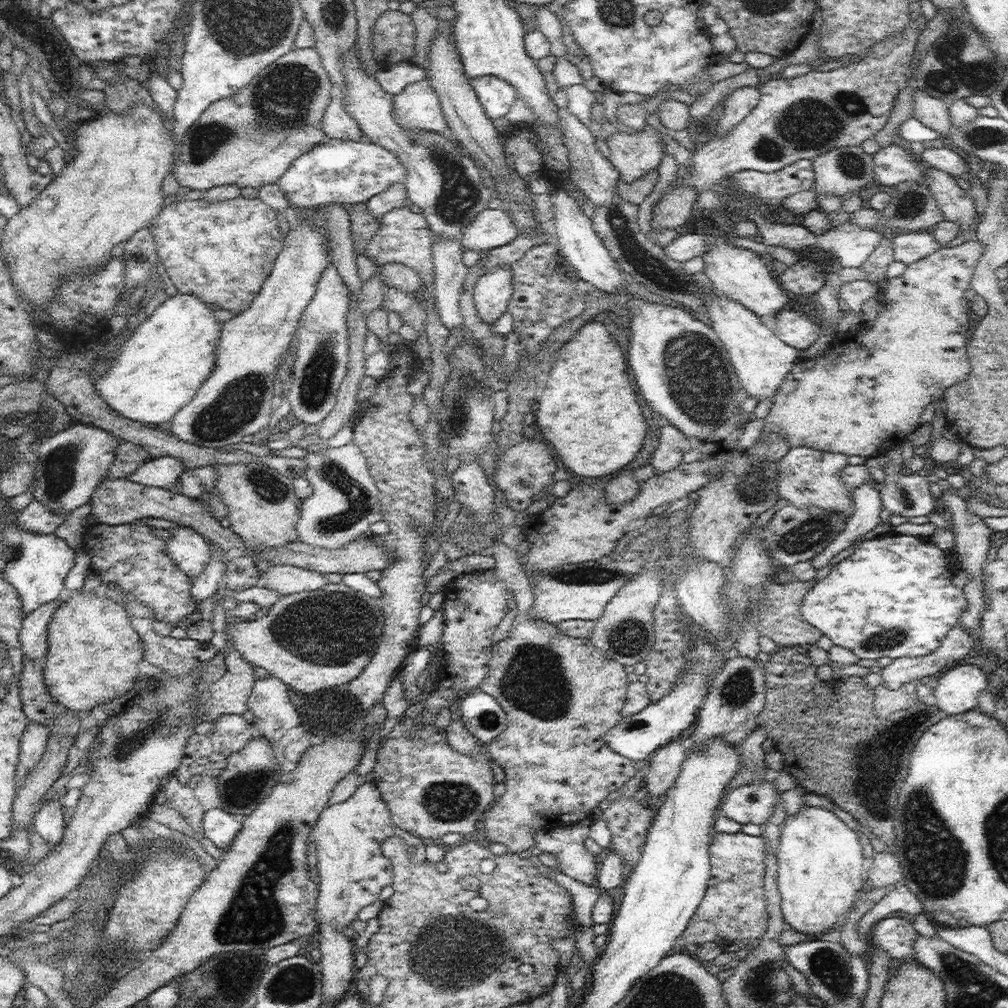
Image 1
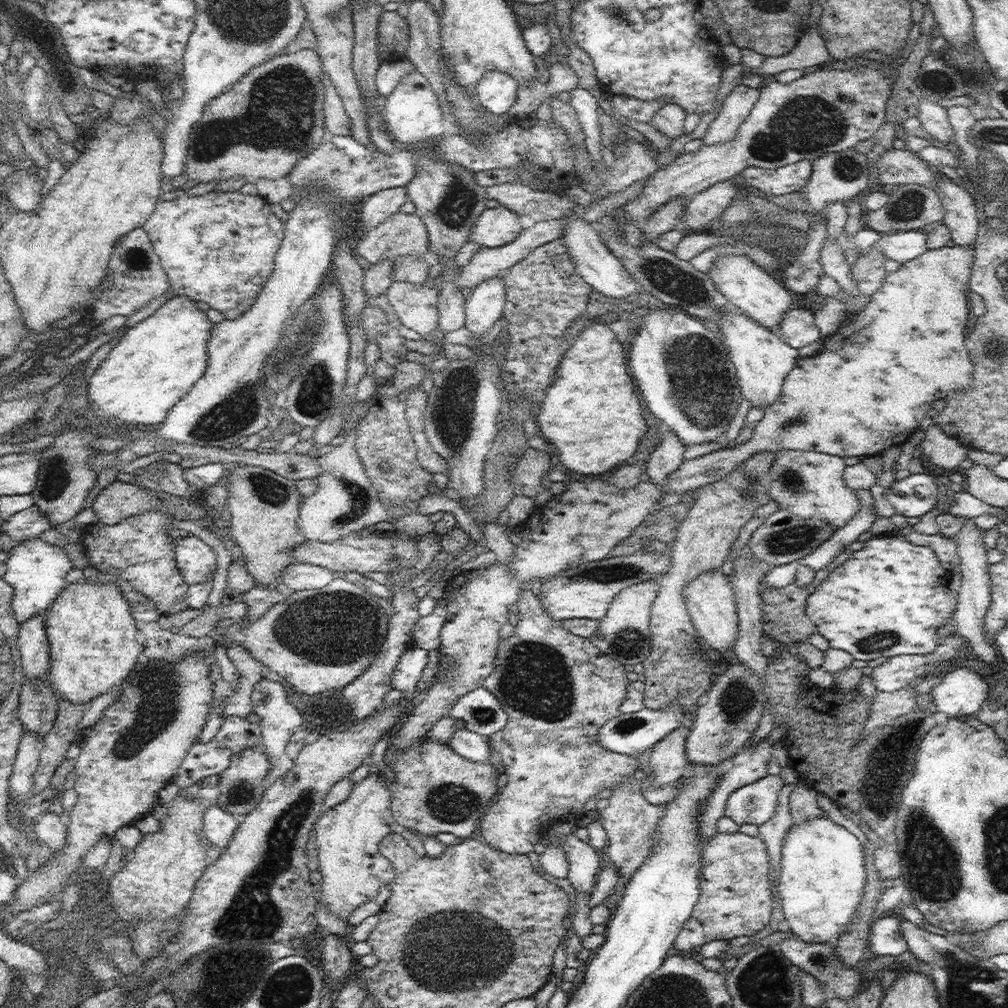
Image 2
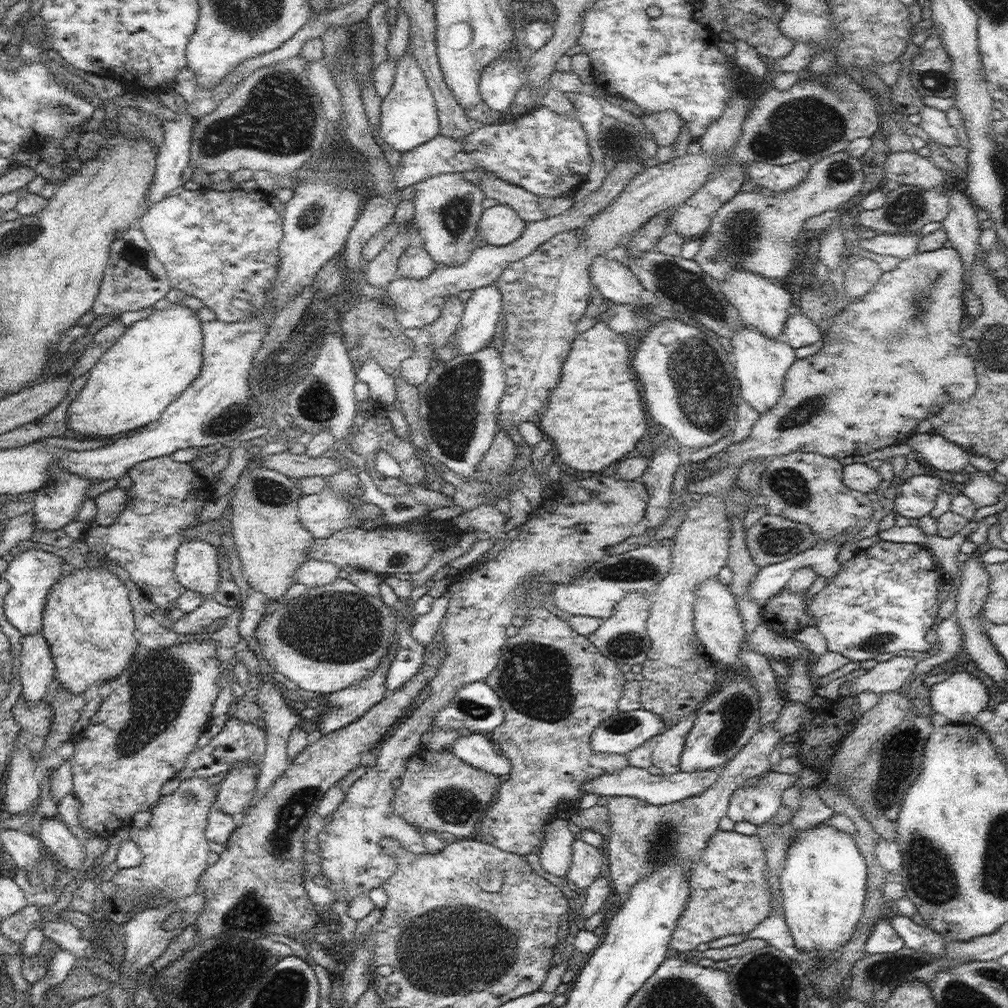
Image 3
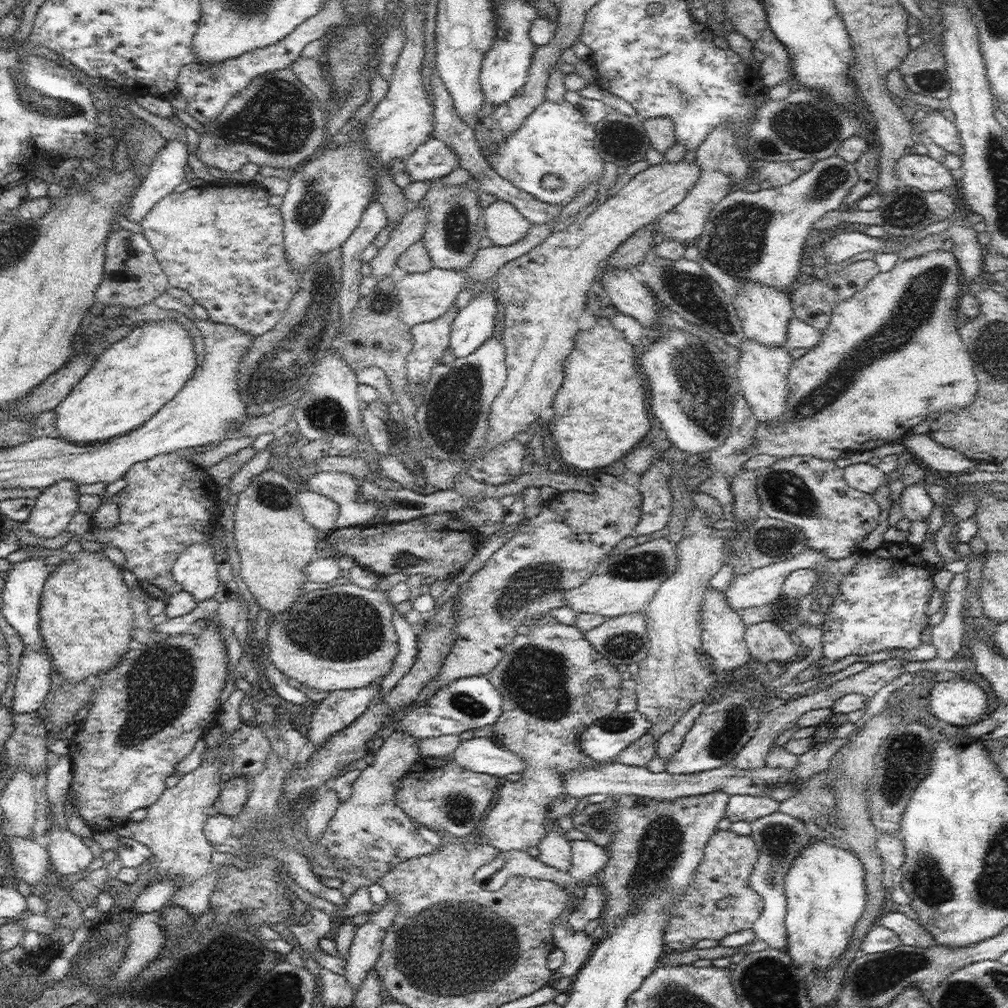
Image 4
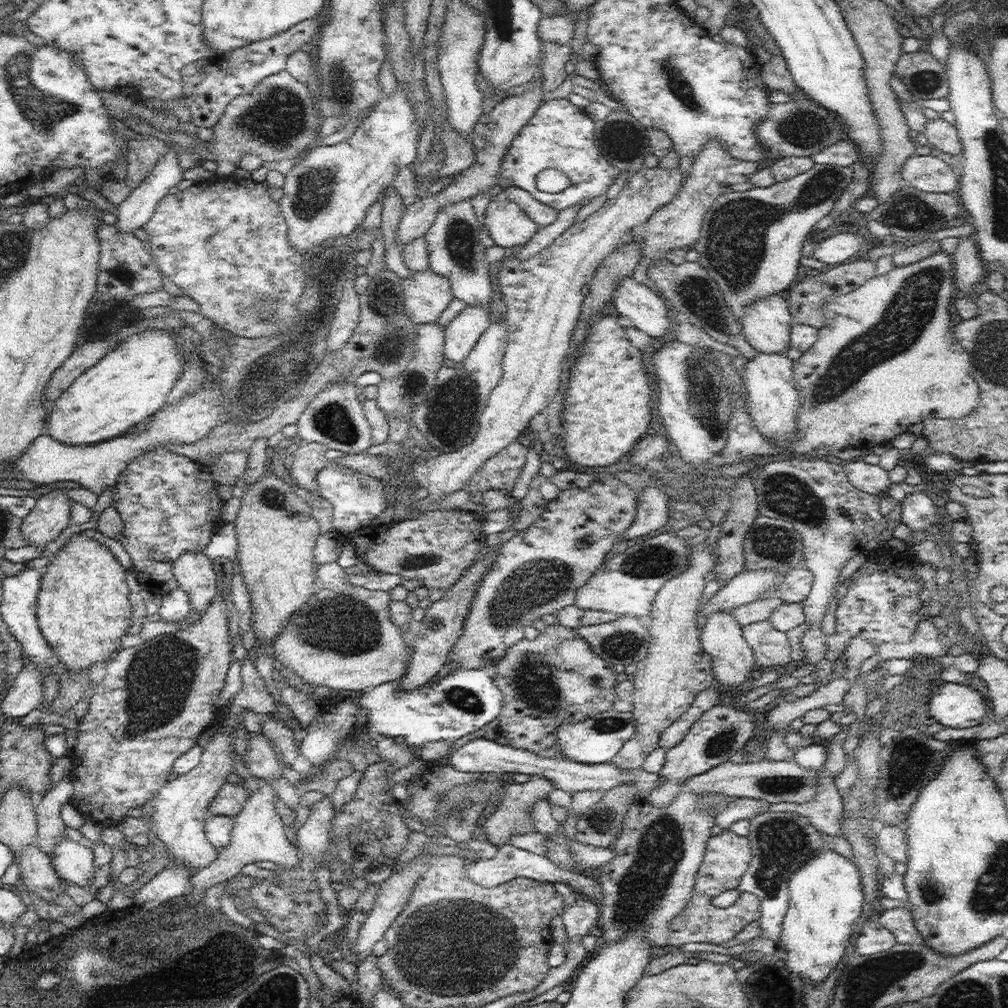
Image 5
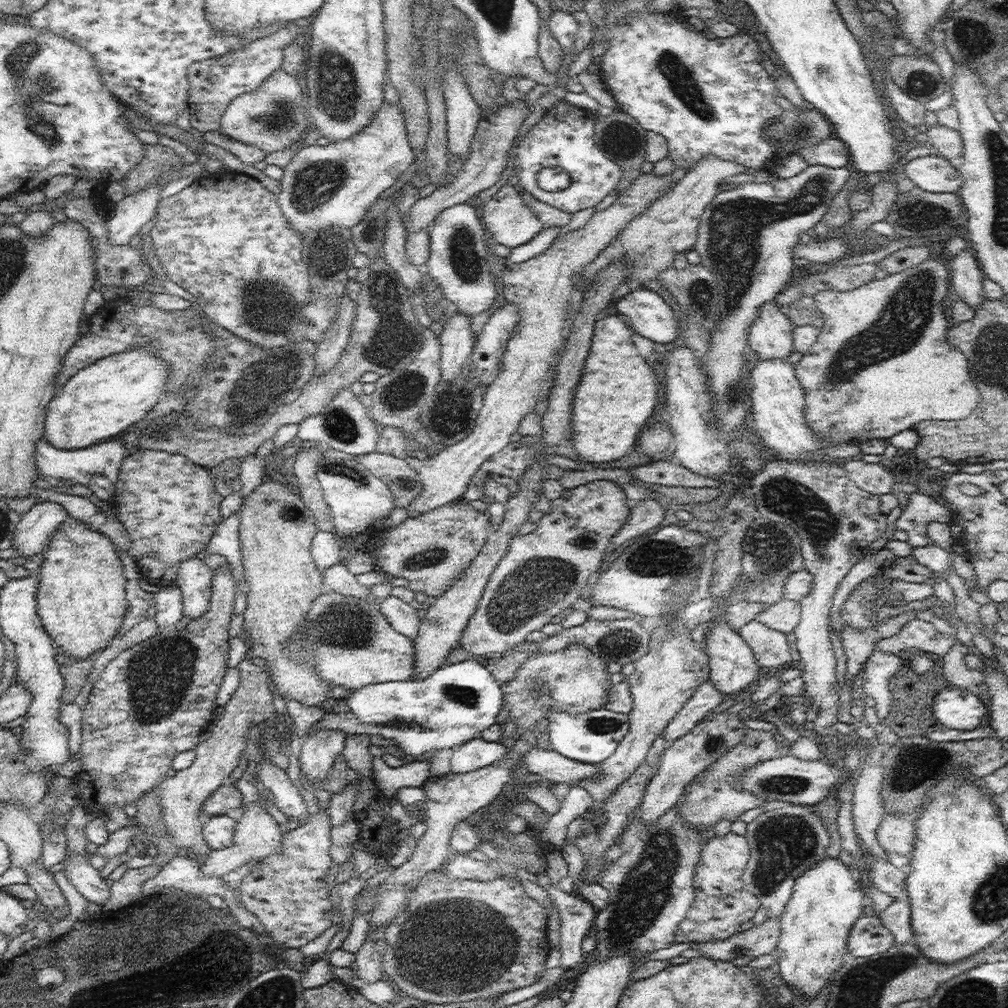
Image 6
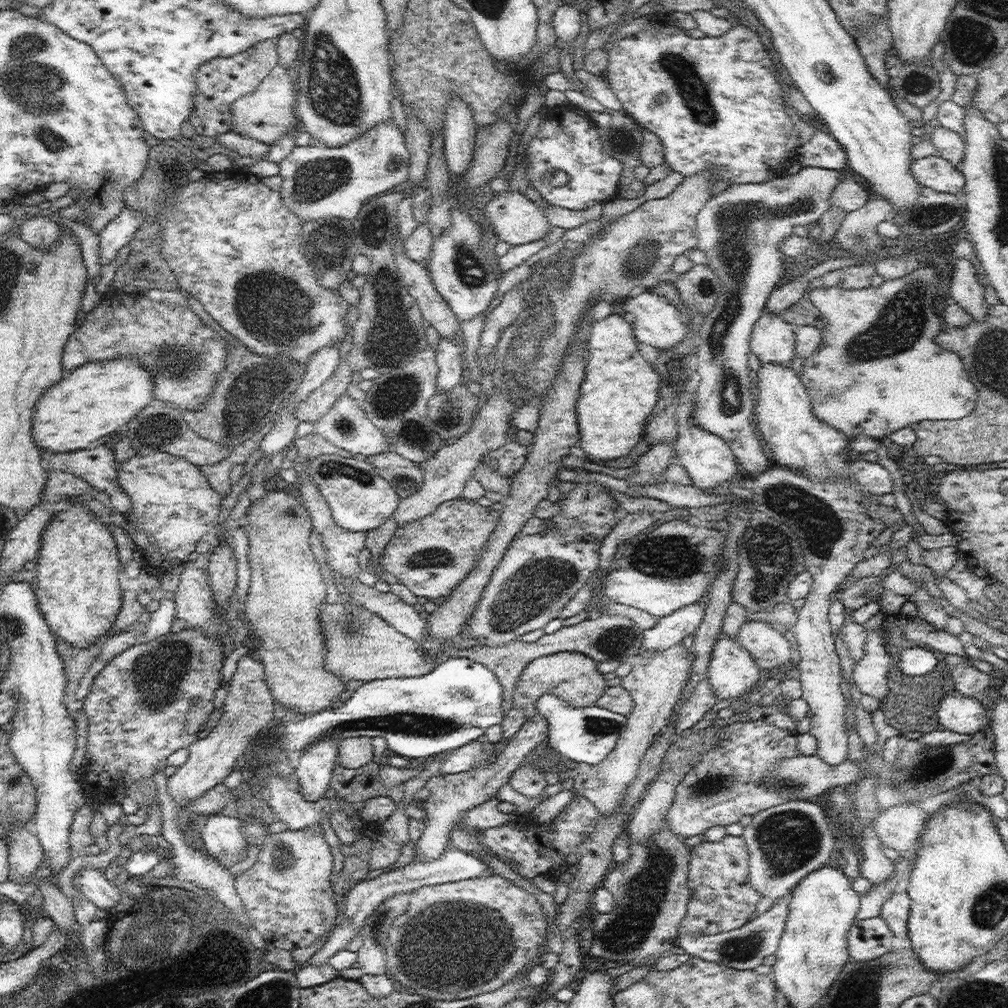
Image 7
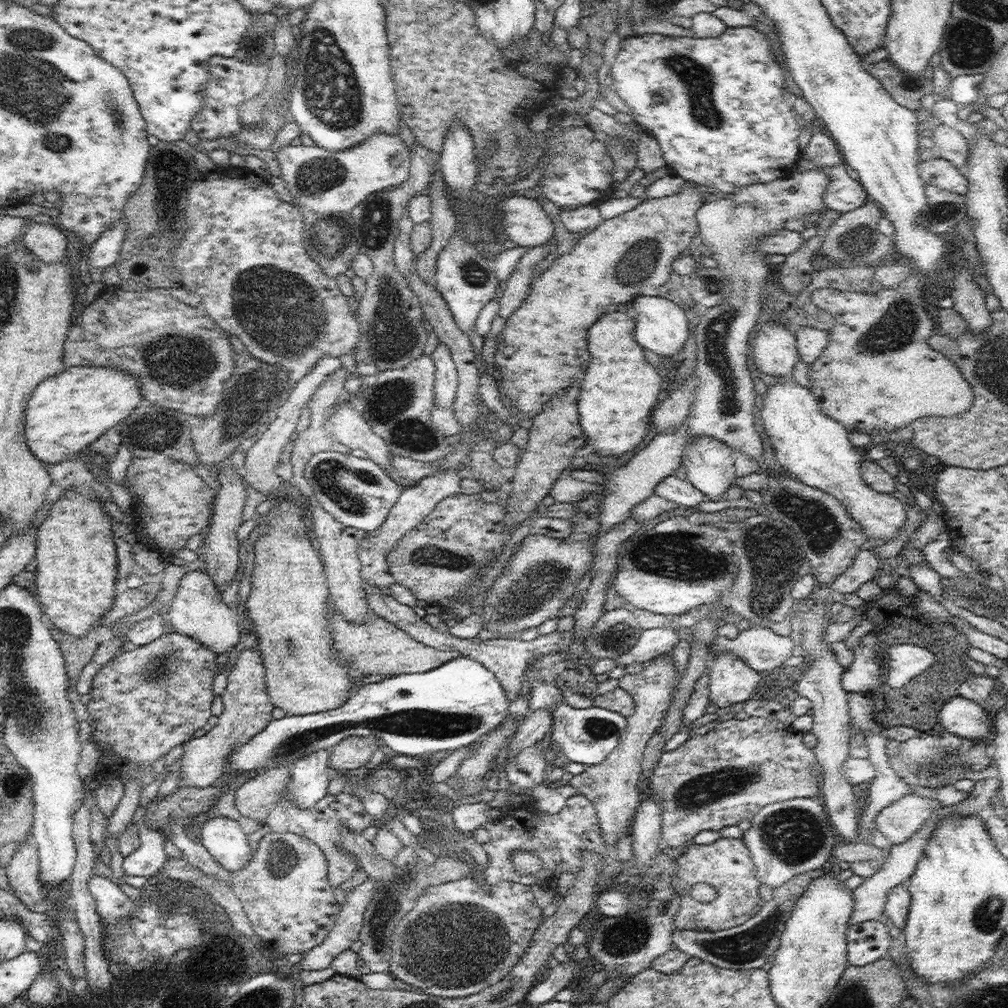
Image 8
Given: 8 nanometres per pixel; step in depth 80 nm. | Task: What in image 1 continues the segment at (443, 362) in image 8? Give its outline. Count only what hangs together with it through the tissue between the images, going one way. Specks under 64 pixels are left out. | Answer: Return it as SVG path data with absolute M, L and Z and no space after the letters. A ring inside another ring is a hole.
M498 266L488 274L479 276L473 292L477 316L484 324L496 322L504 313L512 297L511 266Z

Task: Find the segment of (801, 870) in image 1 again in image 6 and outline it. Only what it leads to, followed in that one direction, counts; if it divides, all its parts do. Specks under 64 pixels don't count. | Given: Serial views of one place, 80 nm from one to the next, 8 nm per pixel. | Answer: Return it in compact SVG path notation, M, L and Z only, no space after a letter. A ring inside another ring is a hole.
M826 856L825 860L808 868L802 876L796 878L792 896L780 916L781 933L774 956L778 962L779 973L786 984L799 992L798 996L804 995L808 998L818 994L818 991L833 978L835 970L840 968L844 953L848 952L847 942L852 926L863 914L865 899L858 878L853 876L850 868L842 864L839 858Z

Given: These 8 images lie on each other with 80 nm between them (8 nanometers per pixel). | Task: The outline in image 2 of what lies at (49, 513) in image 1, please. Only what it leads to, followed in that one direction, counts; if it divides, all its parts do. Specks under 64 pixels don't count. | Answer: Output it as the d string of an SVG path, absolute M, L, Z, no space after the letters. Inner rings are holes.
M36 505L29 506L26 510L16 512L7 518L4 530L14 541L36 539L47 529L52 529L48 518Z

